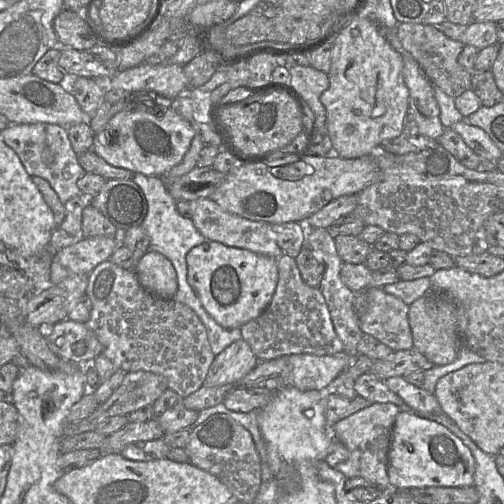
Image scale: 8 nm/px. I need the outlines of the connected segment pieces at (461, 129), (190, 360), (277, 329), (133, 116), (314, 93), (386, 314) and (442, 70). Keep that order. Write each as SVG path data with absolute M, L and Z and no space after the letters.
M466 119L455 123L452 129L457 132L464 142L482 159L497 162L503 157L500 149L481 128L469 124Z
M110 260L100 263L90 272L86 294L92 304L86 325L103 346L102 354L113 362L116 369L126 373L143 370L159 374L166 380L167 388L175 391L181 399L203 385L215 355L205 326L191 308L174 298L164 299L148 292L140 284L135 270L124 269Z
M283 254L277 259L278 282L267 308L255 319L240 327L242 338L249 344L259 361L290 354L332 355L344 351L337 336L325 299L318 287L308 286L301 278L294 258Z
M172 107L154 108L153 110L124 110L114 115L105 128L94 136L92 151L111 166L127 169L133 173L162 177L181 162L194 136L194 126L182 118Z
M293 66L289 68L289 72L290 85L300 94L313 114L313 143L319 144L327 135L326 110L320 96L329 87L328 74L311 66Z
M367 288L365 298L364 312L359 318L361 331L373 336L393 352L412 349L409 306L382 288Z
M399 22L397 35L403 47L419 63L425 75L433 85L439 87L447 95L457 98L466 90L471 89L472 73L463 68L458 62L464 44L459 40L453 40L431 24L416 24Z

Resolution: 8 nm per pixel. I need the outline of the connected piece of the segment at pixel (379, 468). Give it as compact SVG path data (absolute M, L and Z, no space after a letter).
M391 403L370 406L338 421L332 429L335 440L348 450L348 458L335 468L347 478L361 477L385 489L392 489L388 476L388 453L392 442L395 419L401 409Z

